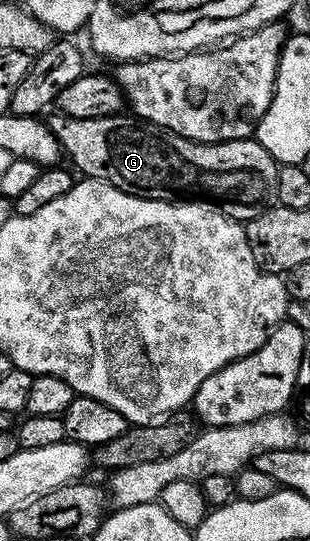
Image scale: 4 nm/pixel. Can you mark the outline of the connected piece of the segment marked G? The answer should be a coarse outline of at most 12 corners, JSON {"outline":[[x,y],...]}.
{"outline":[[133,115],[48,124],[83,178],[209,203],[277,202],[256,139],[200,143]]}

